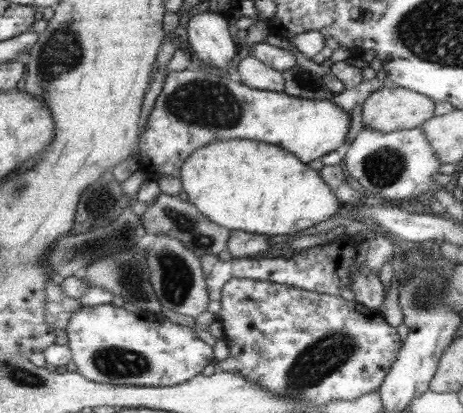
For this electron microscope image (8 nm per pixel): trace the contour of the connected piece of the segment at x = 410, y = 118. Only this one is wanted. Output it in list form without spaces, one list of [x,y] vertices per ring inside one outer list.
[[[396,86],[378,87],[363,103],[362,122],[365,128],[388,134],[396,130],[410,130],[418,128],[424,122],[434,118],[434,101],[416,91],[406,90]]]

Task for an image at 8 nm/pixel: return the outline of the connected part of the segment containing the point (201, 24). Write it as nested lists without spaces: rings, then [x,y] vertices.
[[[203,5],[186,21],[188,48],[194,61],[227,69],[228,62],[236,56],[228,22],[216,12],[208,12]]]

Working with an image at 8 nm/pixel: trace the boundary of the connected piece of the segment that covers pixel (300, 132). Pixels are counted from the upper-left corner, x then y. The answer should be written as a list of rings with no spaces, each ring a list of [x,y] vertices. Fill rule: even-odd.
[[[192,66],[182,71],[171,71],[165,76],[162,92],[154,102],[154,108],[148,116],[147,125],[140,135],[138,166],[146,171],[150,178],[158,179],[165,176],[178,177],[185,161],[193,152],[213,142],[223,140],[254,140],[281,146],[291,151],[296,158],[305,163],[322,158],[342,146],[348,134],[351,121],[350,114],[342,111],[340,106],[330,100],[308,100],[296,98],[284,91],[274,92],[258,90],[242,84],[232,76],[222,76],[215,72],[200,70]]]

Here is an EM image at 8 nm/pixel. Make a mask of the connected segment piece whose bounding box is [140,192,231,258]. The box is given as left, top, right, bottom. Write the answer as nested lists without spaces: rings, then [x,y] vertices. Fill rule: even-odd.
[[[161,192],[140,217],[148,233],[165,234],[176,238],[186,246],[186,249],[192,250],[200,258],[204,254],[214,254],[218,257],[218,254],[227,250],[227,240],[231,230],[212,222],[194,204],[181,200],[179,196]]]

